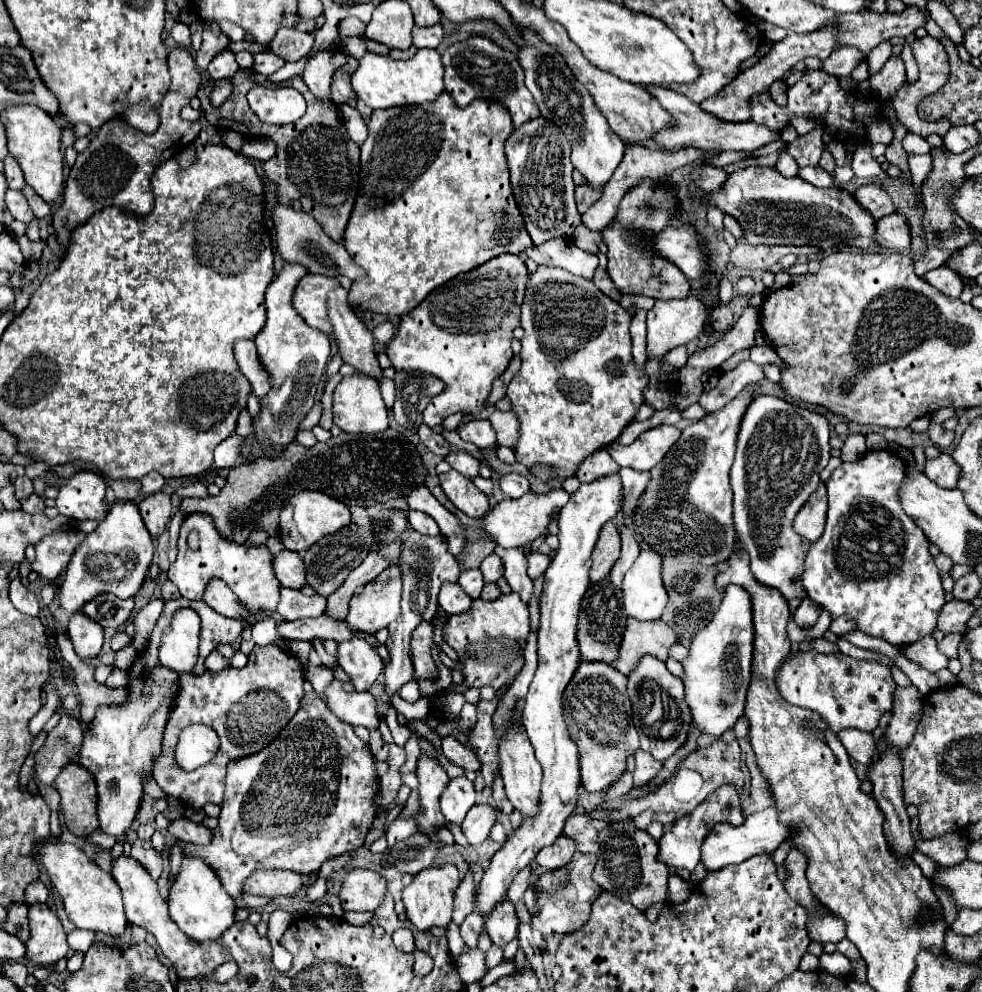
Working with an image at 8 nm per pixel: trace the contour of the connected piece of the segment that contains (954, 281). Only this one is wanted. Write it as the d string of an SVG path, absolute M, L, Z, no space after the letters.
M939 266L935 270L929 270L925 276L923 276L933 288L937 288L939 292L951 296L951 298L959 298L961 290L963 290L963 282L961 282L961 276L957 272L953 272L949 266Z

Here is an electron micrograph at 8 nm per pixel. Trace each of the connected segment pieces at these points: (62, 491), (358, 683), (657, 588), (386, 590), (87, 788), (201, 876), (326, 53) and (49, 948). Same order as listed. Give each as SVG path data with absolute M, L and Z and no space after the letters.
M79 472L59 486L57 510L75 520L97 520L107 516L105 482L93 472Z
M351 638L347 642L339 642L337 662L347 672L357 692L369 690L369 686L377 680L377 676L383 670L379 654L363 638Z
M643 548L623 578L623 604L629 618L657 620L667 604L661 582L661 556Z
M397 566L383 570L349 602L347 624L353 632L377 634L401 614L401 572Z
M69 762L55 778L53 786L61 796L61 814L69 832L75 836L87 836L97 830L97 788L93 776Z
M183 858L181 870L169 888L169 914L177 926L193 940L213 940L219 938L229 926L233 926L235 902L225 892L215 870L209 868L201 858Z
M323 50L313 56L309 56L305 66L305 84L309 90L321 98L331 100L331 82L337 70L341 70L347 64L347 54L343 50Z
M29 906L29 940L25 942L25 958L39 966L53 966L69 948L65 930L49 906Z

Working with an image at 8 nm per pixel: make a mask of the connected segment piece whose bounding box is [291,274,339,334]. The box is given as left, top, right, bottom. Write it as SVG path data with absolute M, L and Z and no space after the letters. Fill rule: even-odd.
M305 274L295 292L293 292L293 308L297 310L297 314L309 322L311 328L317 328L325 334L331 334L331 326L329 326L329 318L327 318L327 292L337 286L339 282L335 278L327 278L321 274Z

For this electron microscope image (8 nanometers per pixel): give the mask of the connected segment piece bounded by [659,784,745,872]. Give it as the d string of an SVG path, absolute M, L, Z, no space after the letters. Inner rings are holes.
M725 784L719 786L713 794L709 794L709 798L699 804L693 812L685 814L683 818L679 818L677 822L673 822L671 830L667 830L661 840L659 840L659 860L665 862L667 866L675 866L675 868L687 868L689 872L693 872L693 868L699 864L699 856L701 856L701 842L705 840L705 836L709 834L709 830L713 828L713 824L717 822L731 822L731 824L741 824L743 812L739 806L739 796L733 784Z

